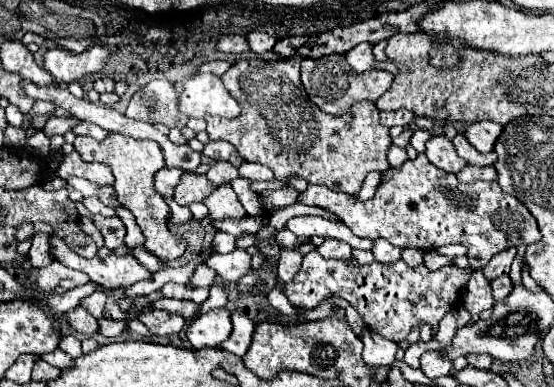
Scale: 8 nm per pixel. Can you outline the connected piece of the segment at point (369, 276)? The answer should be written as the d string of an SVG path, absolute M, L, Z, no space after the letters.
M311 251L303 257L299 273L285 285L285 295L295 307L305 311L313 311L321 301L333 295L343 297L363 315L369 329L399 343L407 337L409 329L417 327L421 321L429 323L433 333L437 333L439 321L457 305L457 295L469 281L469 273L469 269L459 269L455 265L445 265L437 271L429 271L427 267L411 269L405 261L397 261L393 265L373 263L349 269L343 261L323 259L317 251Z

